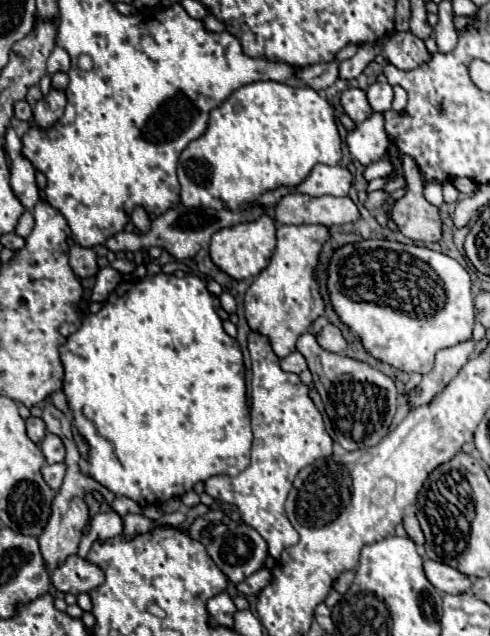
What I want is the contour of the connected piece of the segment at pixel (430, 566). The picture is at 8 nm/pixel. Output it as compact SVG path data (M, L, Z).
M426 560L424 572L426 572L426 578L434 584L434 588L440 592L446 592L446 594L462 594L462 592L470 590L470 586L472 586L468 576L460 574L456 568L448 566L444 562Z

